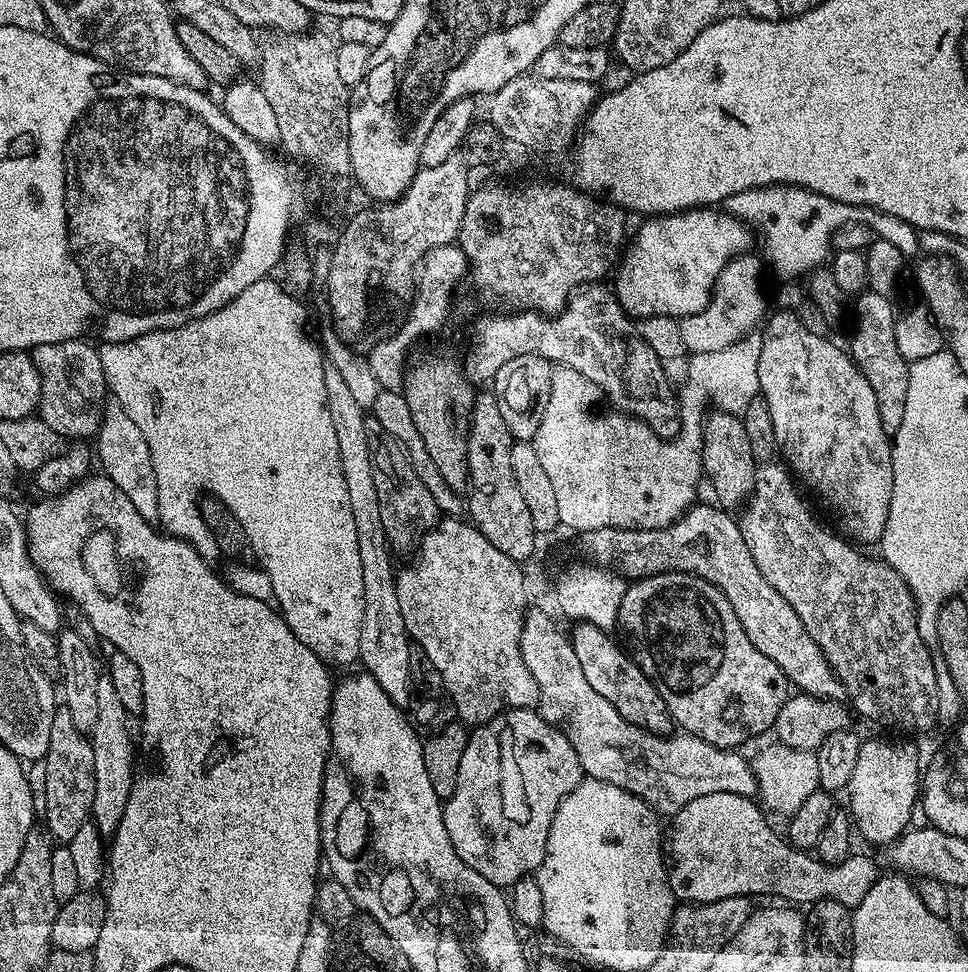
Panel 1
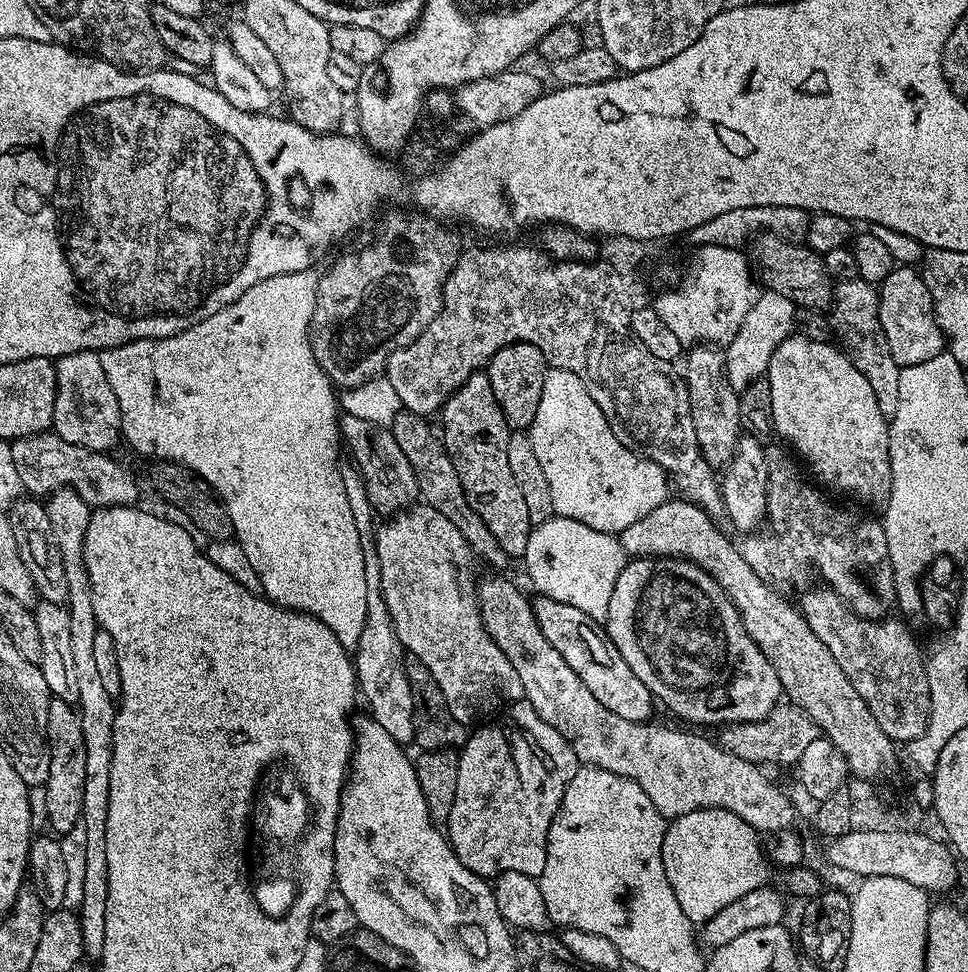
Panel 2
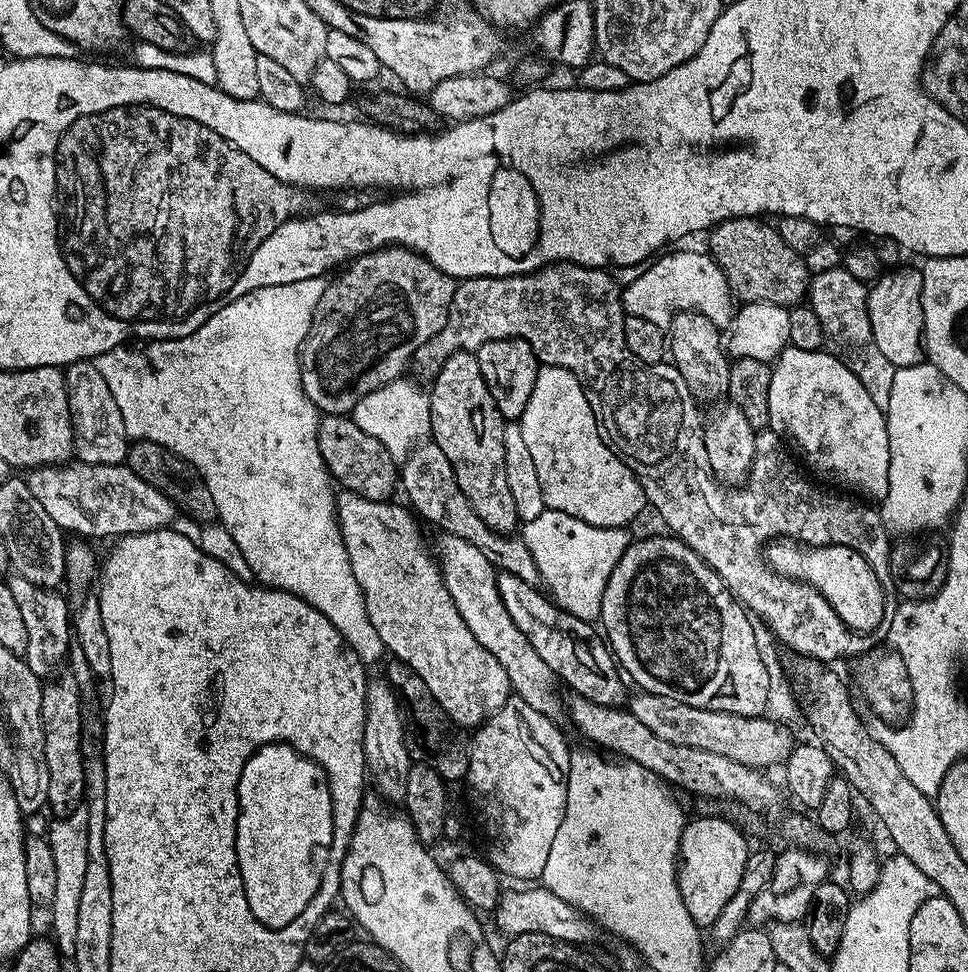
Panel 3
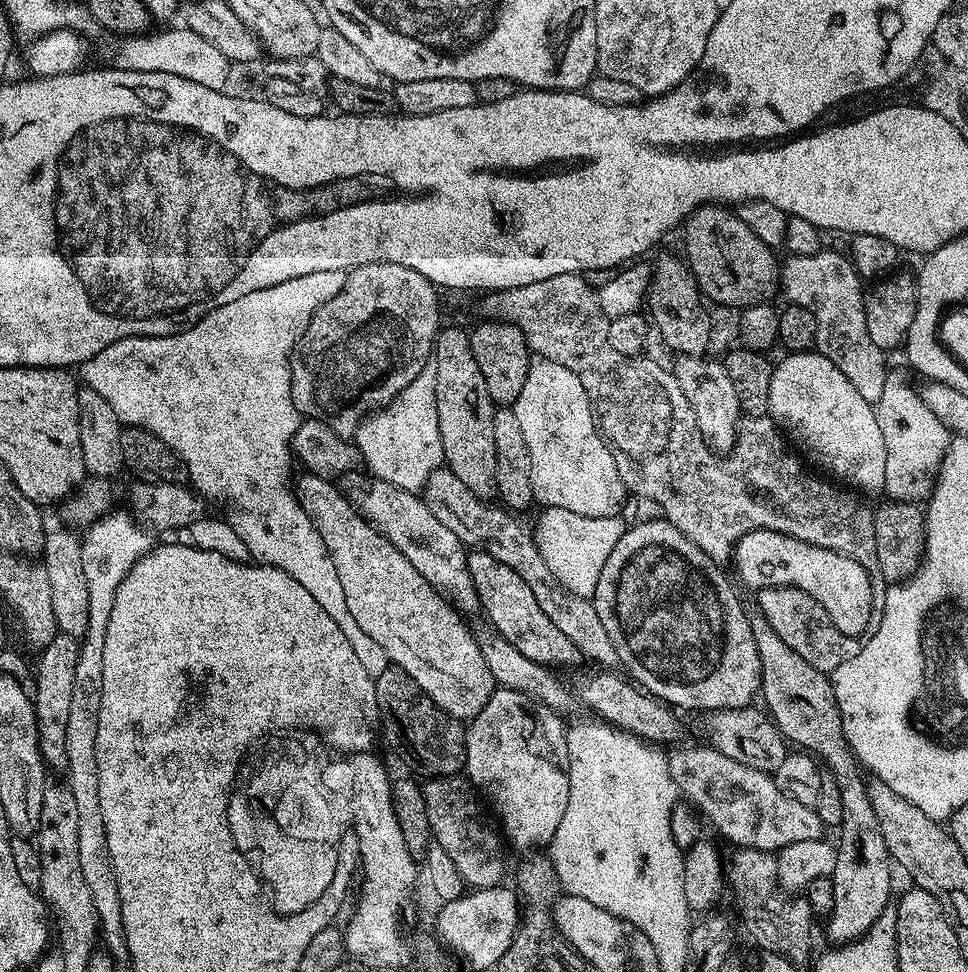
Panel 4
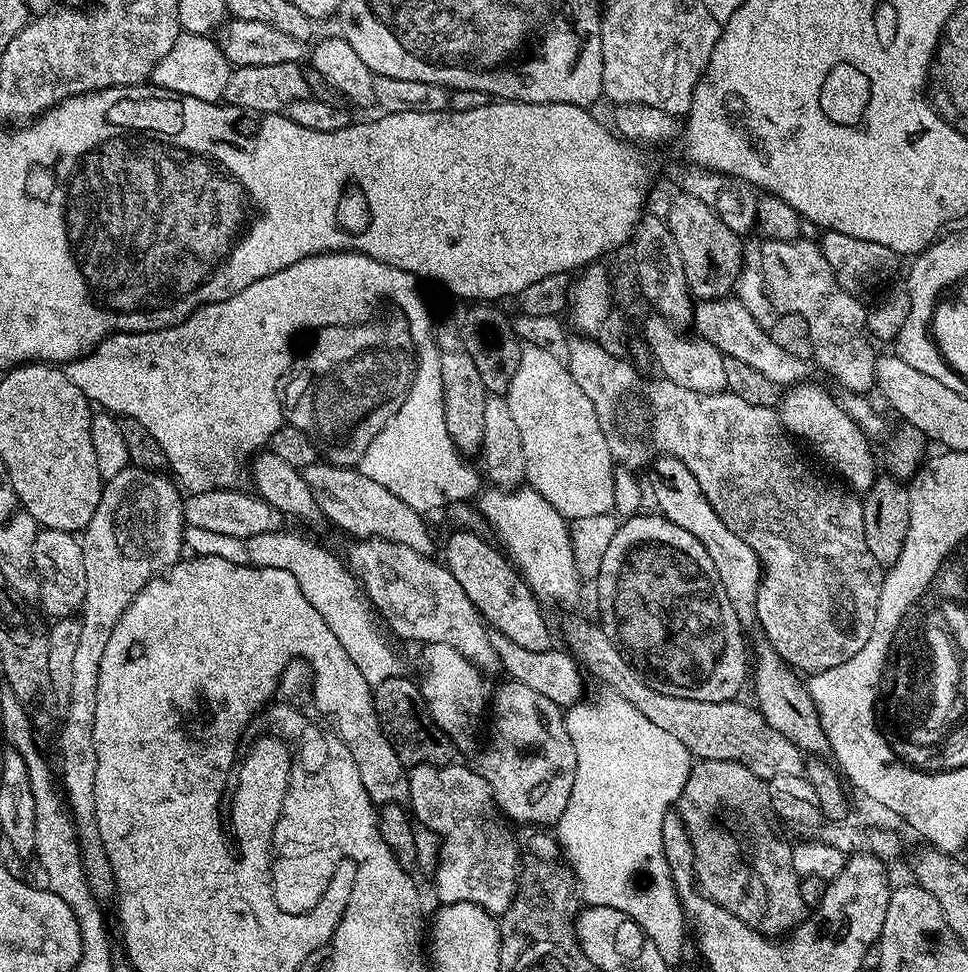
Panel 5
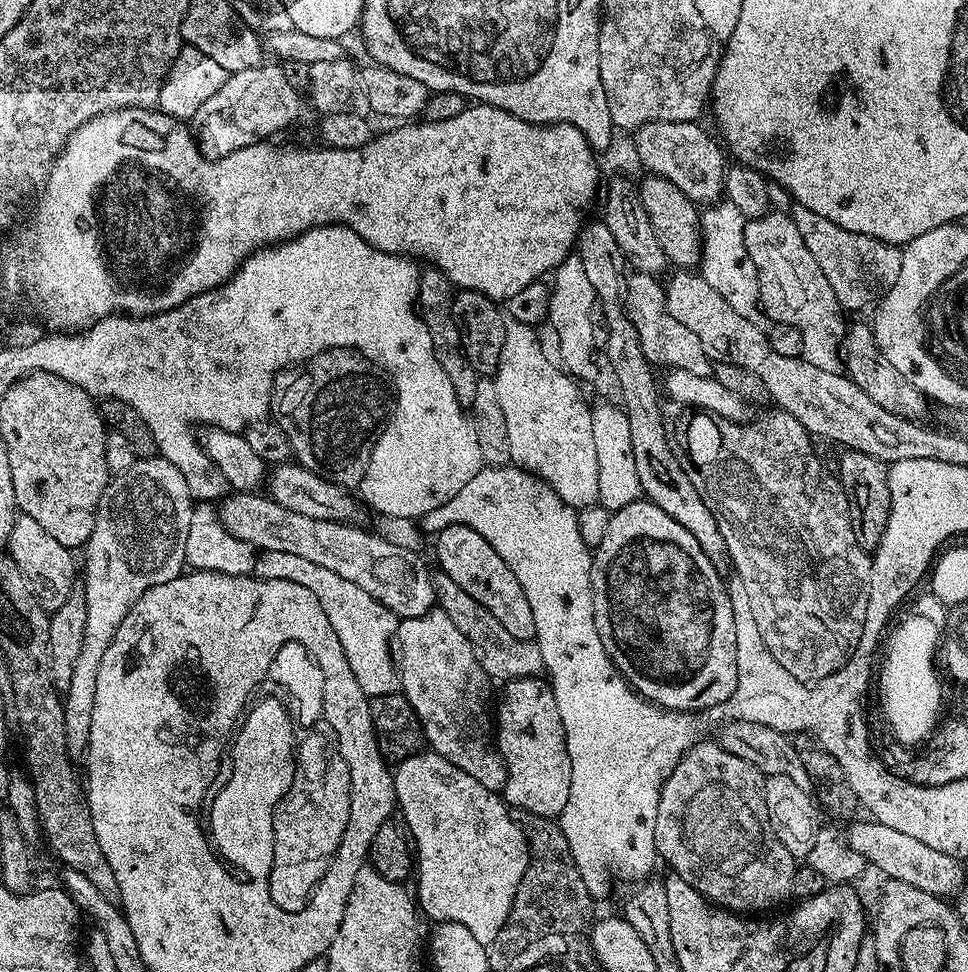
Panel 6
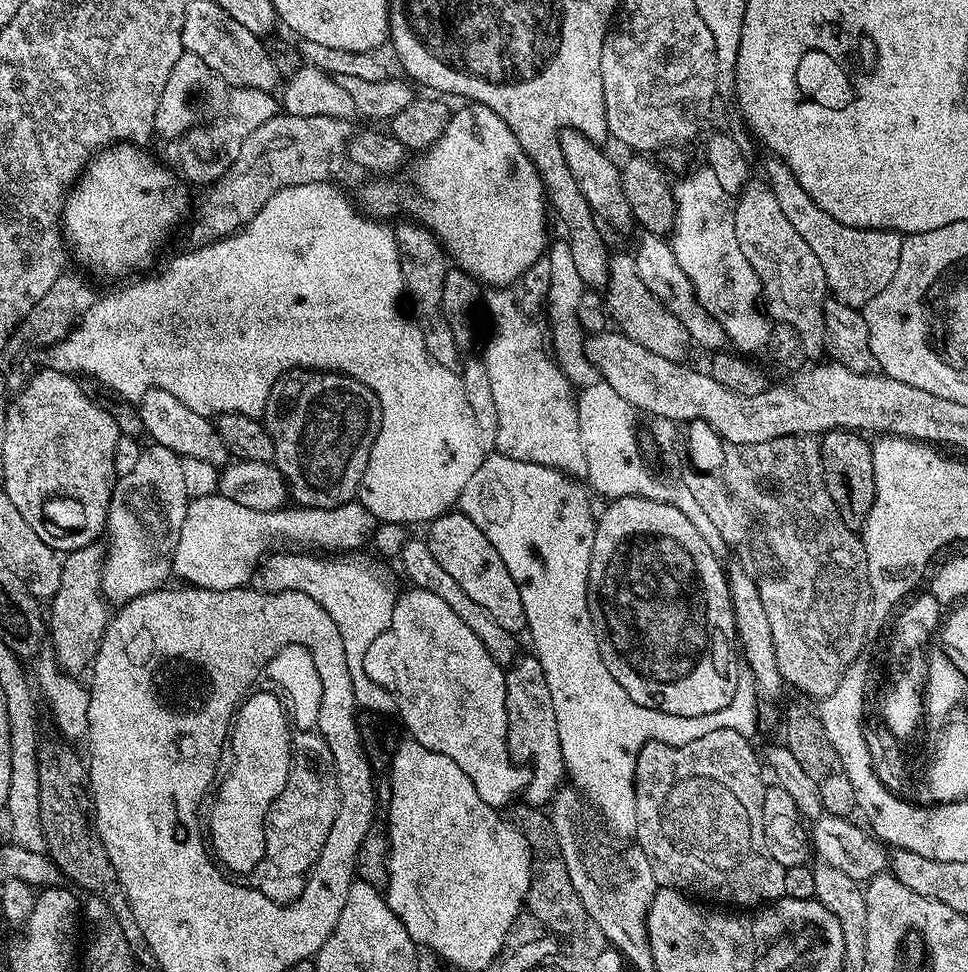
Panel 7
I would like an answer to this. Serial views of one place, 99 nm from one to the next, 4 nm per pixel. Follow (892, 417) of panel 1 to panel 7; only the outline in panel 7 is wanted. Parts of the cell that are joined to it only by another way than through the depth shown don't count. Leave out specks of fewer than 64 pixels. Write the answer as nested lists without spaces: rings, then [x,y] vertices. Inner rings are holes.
[[[749,179],[748,185],[735,197],[734,234],[742,254],[754,266],[760,279],[762,304],[767,315],[775,323],[794,326],[802,334],[802,346],[806,346],[809,361],[816,362],[825,355],[824,350],[824,302],[829,295],[828,279],[814,258],[814,250],[806,246],[802,234],[782,214],[774,190],[763,179]]]

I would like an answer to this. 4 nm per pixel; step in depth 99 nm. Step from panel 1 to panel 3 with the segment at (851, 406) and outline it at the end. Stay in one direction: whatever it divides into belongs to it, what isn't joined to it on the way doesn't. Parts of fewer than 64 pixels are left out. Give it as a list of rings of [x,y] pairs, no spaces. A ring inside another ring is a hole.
[[[789,346],[772,364],[768,428],[780,437],[787,438],[792,444],[796,443],[804,451],[809,466],[818,475],[837,484],[840,487],[837,489],[855,494],[868,502],[883,502],[890,486],[890,438],[886,430],[887,421],[885,409],[874,403],[866,386],[862,386],[856,375],[827,350],[811,352]]]

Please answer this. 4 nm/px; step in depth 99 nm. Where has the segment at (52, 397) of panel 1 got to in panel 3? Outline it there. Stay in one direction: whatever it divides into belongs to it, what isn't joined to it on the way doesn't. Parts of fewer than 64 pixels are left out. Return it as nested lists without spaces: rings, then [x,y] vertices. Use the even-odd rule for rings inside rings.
[[[79,360],[67,365],[65,380],[73,434],[73,449],[77,459],[88,465],[116,465],[127,461],[130,441],[125,430],[118,402],[91,360]]]

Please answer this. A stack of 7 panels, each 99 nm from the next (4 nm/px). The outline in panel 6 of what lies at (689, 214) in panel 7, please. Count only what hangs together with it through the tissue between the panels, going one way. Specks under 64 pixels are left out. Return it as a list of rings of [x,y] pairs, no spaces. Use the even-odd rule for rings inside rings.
[[[717,202],[703,209],[700,217],[700,239],[702,247],[700,249],[700,263],[698,271],[726,302],[742,318],[754,322],[758,330],[767,332],[770,327],[770,321],[764,308],[760,304],[760,283],[758,274],[754,270],[754,262],[750,262],[750,254],[746,254],[746,242],[744,241],[745,219],[738,206],[727,202]]]

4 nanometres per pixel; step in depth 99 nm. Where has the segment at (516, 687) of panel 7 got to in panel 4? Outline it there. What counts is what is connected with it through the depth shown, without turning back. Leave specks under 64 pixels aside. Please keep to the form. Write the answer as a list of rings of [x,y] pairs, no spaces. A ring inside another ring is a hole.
[[[497,687],[490,702],[467,725],[466,731],[466,776],[482,793],[485,801],[492,800],[500,815],[499,827],[504,827],[503,835],[516,848],[540,850],[552,843],[562,816],[566,813],[570,798],[570,778],[568,777],[568,737],[566,724],[561,717],[540,704],[534,698],[513,688]]]

